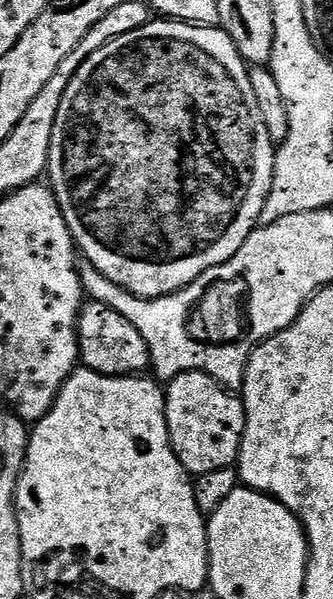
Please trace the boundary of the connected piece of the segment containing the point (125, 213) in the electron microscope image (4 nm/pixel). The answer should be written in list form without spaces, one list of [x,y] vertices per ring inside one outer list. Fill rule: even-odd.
[[[150,21],[142,29],[134,29],[134,33],[126,33],[102,45],[102,49],[98,49],[98,53],[87,59],[78,73],[74,73],[70,85],[66,85],[62,105],[58,105],[54,133],[50,137],[46,179],[62,209],[62,217],[66,217],[66,225],[79,254],[83,258],[85,255],[88,258],[85,260],[96,267],[98,273],[110,277],[114,285],[122,285],[122,289],[143,299],[172,295],[193,283],[202,273],[230,261],[230,257],[242,249],[246,237],[256,230],[274,177],[277,148],[270,141],[270,133],[266,133],[266,121],[262,121],[254,89],[250,89],[249,70],[249,64],[238,53],[234,41],[220,27]]]

